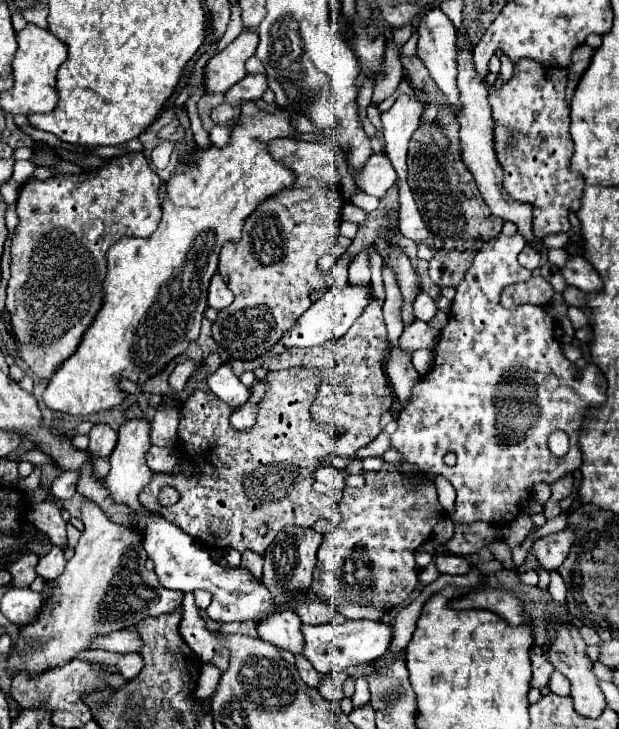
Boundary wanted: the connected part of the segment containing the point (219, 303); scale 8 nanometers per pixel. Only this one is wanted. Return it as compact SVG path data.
M216 274L210 282L210 292L208 292L208 306L222 310L226 306L232 304L232 294L228 290L228 286L222 282L222 276Z

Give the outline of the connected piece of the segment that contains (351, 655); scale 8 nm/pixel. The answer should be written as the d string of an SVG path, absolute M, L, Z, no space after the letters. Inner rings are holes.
M346 620L344 624L320 624L320 626L302 626L304 634L304 656L320 674L342 672L348 666L368 664L376 658L382 658L388 652L392 640L392 626L386 622L372 620Z

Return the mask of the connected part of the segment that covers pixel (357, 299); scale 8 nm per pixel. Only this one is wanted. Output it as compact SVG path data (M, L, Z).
M348 284L346 288L342 290L328 290L318 302L314 302L304 314L302 318L298 318L298 322L294 324L294 330L290 330L290 334L286 334L286 338L282 338L282 342L278 342L278 346L274 346L274 350L270 350L270 354L264 354L262 358L254 360L254 362L234 362L230 360L236 376L240 376L244 370L254 370L254 368L260 368L262 360L264 358L270 358L274 354L280 354L282 350L288 350L288 348L308 348L308 346L320 346L322 342L326 340L332 340L332 338L340 338L350 324L354 324L354 320L364 312L364 308L370 304L370 288L364 288L364 286L352 286Z

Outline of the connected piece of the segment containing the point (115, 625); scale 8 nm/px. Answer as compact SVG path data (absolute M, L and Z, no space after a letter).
M90 500L82 506L82 522L86 528L78 540L76 554L68 560L66 570L52 582L38 620L20 628L14 650L8 656L6 670L10 678L20 672L42 674L64 666L88 650L94 636L106 636L134 626L148 616L170 614L182 602L184 592L164 588L158 576L144 568L146 552L140 546L140 534L136 530L110 522Z

